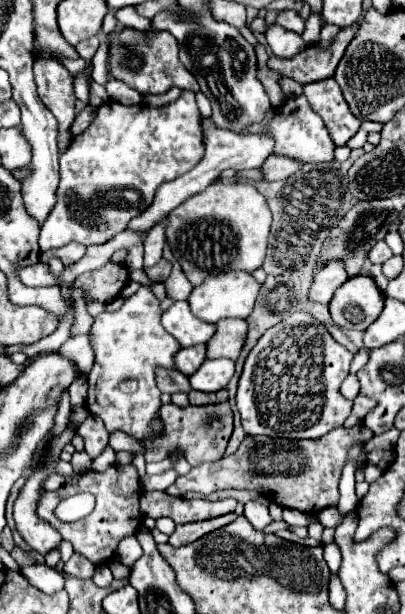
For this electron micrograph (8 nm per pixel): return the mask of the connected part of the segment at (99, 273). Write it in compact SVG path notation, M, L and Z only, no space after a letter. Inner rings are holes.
M110 260L102 268L78 276L70 284L70 290L82 288L86 304L94 302L94 300L98 300L102 304L110 304L114 298L120 296L120 292L124 290L124 286L128 282L130 282L128 266L126 264L116 264L116 262Z

